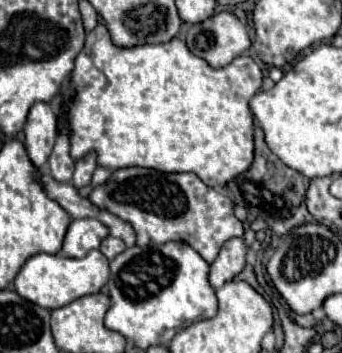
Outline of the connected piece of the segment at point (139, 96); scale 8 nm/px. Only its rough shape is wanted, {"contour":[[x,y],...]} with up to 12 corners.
{"contour":[[248,55],[76,57],[70,157],[226,185],[254,159]]}

